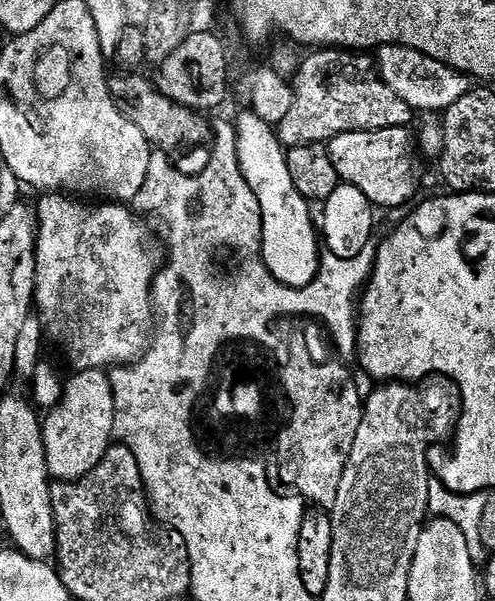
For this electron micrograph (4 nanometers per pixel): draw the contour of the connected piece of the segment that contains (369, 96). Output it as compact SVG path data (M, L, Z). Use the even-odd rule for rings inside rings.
M320 48L303 59L299 70L294 75L296 81L296 95L292 103L287 103L278 125L280 142L283 147L291 148L301 146L306 142L327 143L339 134L354 132L355 130L381 130L382 128L398 128L399 126L411 127L414 111L386 82L380 74L377 63L372 62L367 53L353 52L343 48Z

